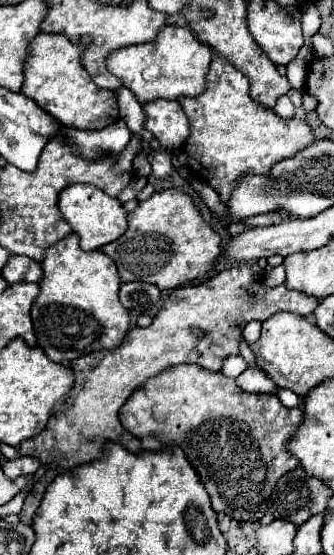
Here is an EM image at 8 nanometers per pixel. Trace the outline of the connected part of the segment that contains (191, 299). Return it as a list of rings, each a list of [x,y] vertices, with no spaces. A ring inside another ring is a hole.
[[[247,264],[232,266],[202,284],[180,286],[172,290],[172,294],[162,302],[150,326],[134,326],[128,330],[122,346],[114,350],[92,352],[70,362],[70,370],[74,372],[74,386],[68,400],[60,408],[58,418],[52,414],[48,428],[44,428],[38,436],[18,444],[18,452],[20,456],[36,456],[42,464],[54,462],[62,468],[74,468],[78,464],[96,460],[102,454],[106,440],[118,442],[124,448],[138,452],[140,442],[136,436],[122,428],[118,410],[140,384],[164,368],[176,364],[198,364],[218,372],[226,356],[238,354],[242,330],[250,320],[262,322],[276,312],[308,316],[316,306],[318,298],[304,292],[288,290],[286,286],[264,288],[262,282],[252,276],[252,270]],[[192,326],[202,328],[206,336],[194,336],[190,332]]]

